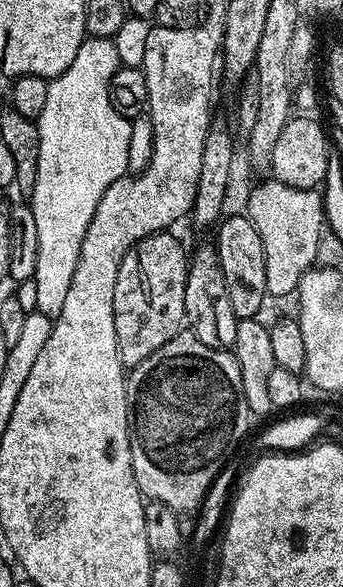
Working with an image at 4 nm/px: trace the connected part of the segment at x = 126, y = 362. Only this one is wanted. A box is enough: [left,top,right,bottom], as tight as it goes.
[112,231,188,370]

